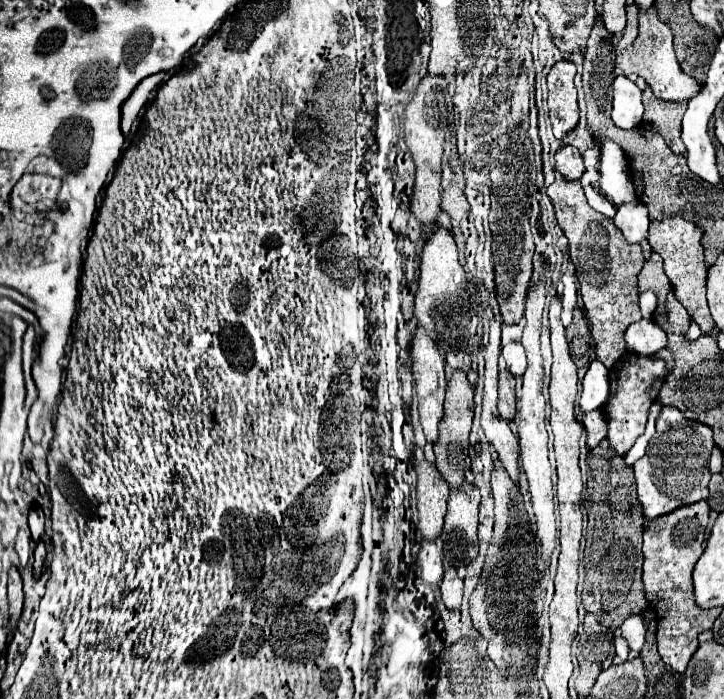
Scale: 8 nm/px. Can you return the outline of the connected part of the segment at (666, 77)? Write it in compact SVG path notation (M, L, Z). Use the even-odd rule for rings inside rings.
M651 8L649 12L639 12L639 36L629 48L623 50L623 60L621 60L619 68L623 68L623 72L627 76L633 72L633 74L645 78L645 82L651 86L653 94L661 100L667 100L667 102L691 100L693 96L697 96L697 92L701 92L701 86L703 86L679 68L677 58L675 58L675 50L673 50L671 30L665 22L661 22L657 18L655 8Z

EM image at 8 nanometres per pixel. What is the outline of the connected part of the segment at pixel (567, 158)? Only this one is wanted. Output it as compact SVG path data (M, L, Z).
M561 146L555 154L555 168L567 178L567 180L579 180L585 172L585 164L581 158L581 152L573 146Z

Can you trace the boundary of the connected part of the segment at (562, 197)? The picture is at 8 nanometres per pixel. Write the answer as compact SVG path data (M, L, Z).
M559 174L547 188L547 196L555 206L557 224L569 238L569 258L577 270L579 292L597 346L597 360L607 368L613 368L613 364L627 352L623 332L631 322L641 320L637 294L637 274L645 262L641 246L625 242L625 236L613 226L613 220L595 212L587 204L581 182L565 182Z

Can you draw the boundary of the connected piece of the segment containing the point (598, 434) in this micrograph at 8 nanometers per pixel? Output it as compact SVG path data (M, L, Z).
M593 410L589 414L583 414L583 424L587 430L587 446L595 448L607 434L607 422L603 410Z

